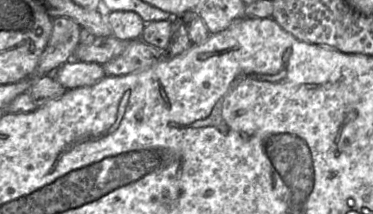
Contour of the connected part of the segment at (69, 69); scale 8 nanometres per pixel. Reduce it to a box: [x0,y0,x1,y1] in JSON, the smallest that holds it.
[52,60,106,90]

